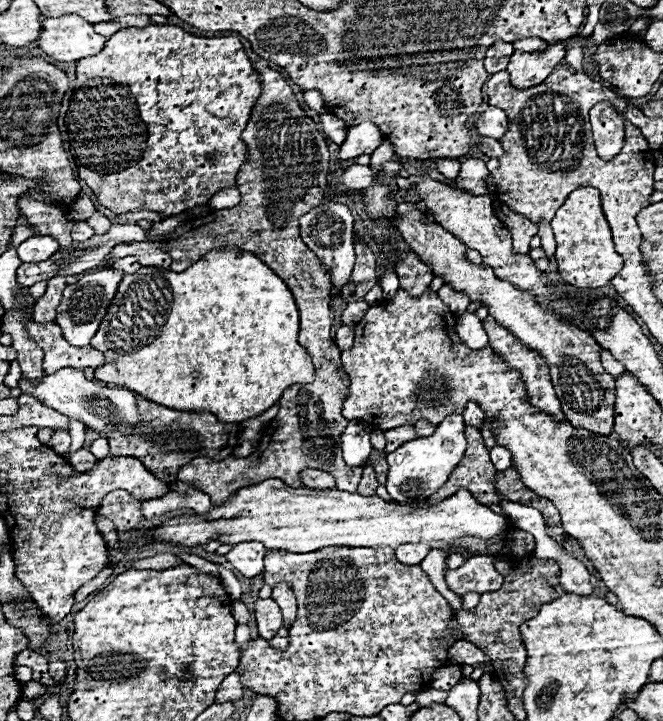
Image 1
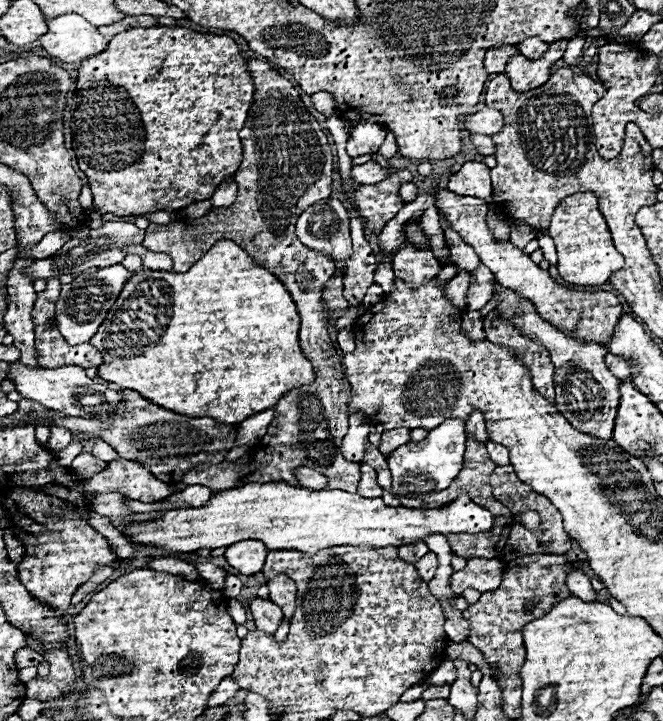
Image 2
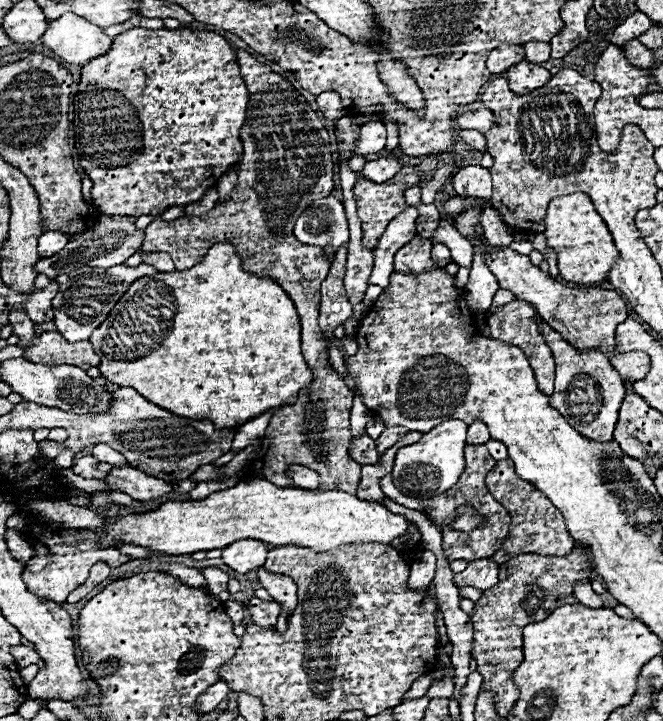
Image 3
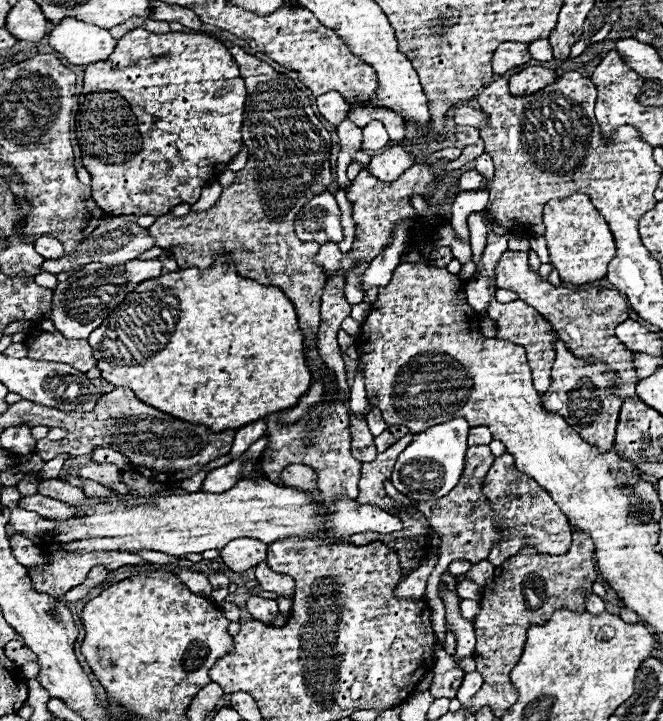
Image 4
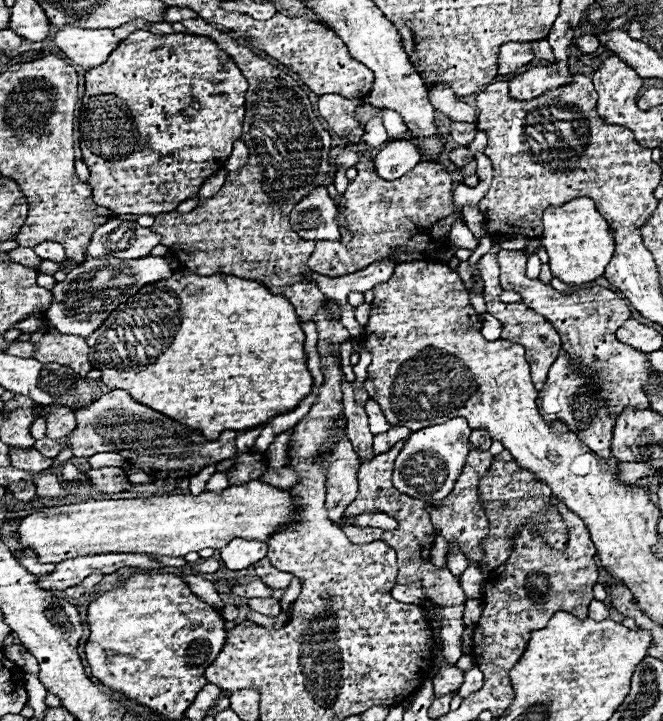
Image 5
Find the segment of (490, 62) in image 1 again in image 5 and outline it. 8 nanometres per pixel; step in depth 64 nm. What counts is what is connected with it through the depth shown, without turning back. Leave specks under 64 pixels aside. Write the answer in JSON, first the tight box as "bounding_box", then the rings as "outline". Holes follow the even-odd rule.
{"bounding_box":[498,42,534,74],"outline":[[[510,42],[510,44],[502,44],[500,56],[498,56],[498,74],[510,74],[516,68],[532,62],[534,60],[532,44],[534,42]]]}

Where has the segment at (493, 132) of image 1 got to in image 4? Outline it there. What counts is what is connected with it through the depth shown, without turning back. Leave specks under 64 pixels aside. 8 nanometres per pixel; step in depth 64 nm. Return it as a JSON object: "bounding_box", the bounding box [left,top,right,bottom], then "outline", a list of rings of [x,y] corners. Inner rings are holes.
{"bounding_box":[454,106,484,128],"outline":[[[454,106],[454,122],[460,126],[474,126],[480,128],[480,124],[484,124],[484,112],[482,110],[474,110],[468,106]]]}

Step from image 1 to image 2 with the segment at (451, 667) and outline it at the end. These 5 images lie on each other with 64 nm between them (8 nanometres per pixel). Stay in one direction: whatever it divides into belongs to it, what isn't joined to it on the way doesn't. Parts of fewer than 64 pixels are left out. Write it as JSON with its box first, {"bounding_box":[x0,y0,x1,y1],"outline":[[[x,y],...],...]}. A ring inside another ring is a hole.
{"bounding_box":[432,660,456,686],"outline":[[[444,660],[440,666],[432,672],[432,684],[434,686],[442,686],[442,684],[452,684],[456,679],[456,668],[452,661]]]}

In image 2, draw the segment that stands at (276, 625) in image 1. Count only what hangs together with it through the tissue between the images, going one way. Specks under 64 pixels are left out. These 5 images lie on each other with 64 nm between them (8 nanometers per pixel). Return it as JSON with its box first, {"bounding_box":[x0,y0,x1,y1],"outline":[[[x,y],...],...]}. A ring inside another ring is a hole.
{"bounding_box":[250,598,282,634],"outline":[[[254,598],[250,602],[250,612],[254,616],[254,624],[256,628],[274,634],[280,620],[282,620],[282,610],[280,606],[276,606],[272,600],[262,600],[262,598]]]}

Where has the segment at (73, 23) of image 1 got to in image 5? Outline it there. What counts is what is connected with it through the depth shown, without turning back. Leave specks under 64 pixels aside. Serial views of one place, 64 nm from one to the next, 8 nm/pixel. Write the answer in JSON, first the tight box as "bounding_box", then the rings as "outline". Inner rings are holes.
{"bounding_box":[56,26,120,70],"outline":[[[68,26],[58,30],[56,46],[78,66],[90,70],[100,66],[110,52],[120,44],[114,36],[114,30],[84,30],[76,26]]]}

